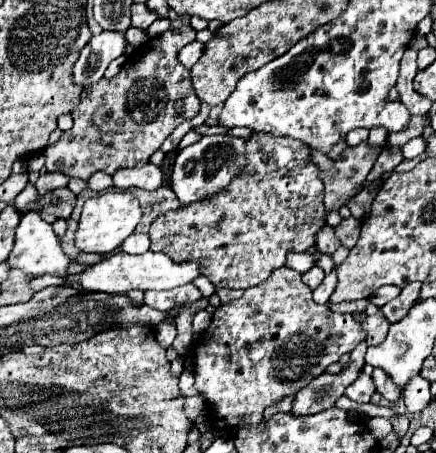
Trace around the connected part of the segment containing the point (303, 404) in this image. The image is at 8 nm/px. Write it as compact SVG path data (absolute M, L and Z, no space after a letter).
M363 342L351 352L351 360L347 366L341 368L341 372L337 374L325 372L321 376L323 380L321 384L313 380L313 384L307 384L305 388L301 388L301 392L297 392L295 396L295 404L291 412L297 416L307 416L307 414L317 414L327 408L333 408L335 402L343 396L345 388L353 384L353 380L357 380L357 376L361 374L365 366L365 350L367 350L367 344Z

